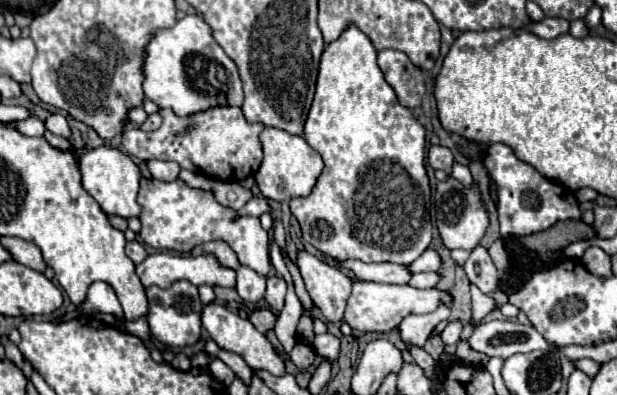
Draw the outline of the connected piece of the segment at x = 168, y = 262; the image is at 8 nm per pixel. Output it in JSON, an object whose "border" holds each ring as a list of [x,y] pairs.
{"border":[[[153,253],[143,263],[137,265],[137,275],[143,287],[159,285],[171,287],[179,279],[187,279],[193,285],[223,285],[235,287],[235,271],[221,267],[215,257],[175,257],[167,253]]]}

